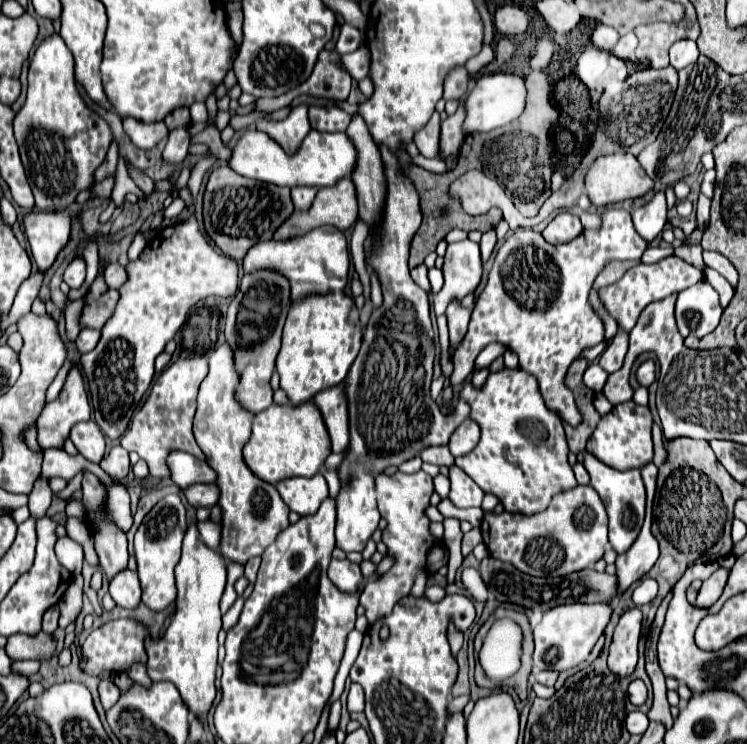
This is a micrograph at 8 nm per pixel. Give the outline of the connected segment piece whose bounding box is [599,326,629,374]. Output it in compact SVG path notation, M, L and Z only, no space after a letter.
M621 326L617 330L617 336L609 342L609 346L605 348L605 352L599 358L599 364L603 370L607 370L609 374L619 370L623 366L623 358L627 354L627 346L629 346L629 334L621 332Z

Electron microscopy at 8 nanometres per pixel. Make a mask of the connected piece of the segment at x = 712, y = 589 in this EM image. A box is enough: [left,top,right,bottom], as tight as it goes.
[695,568,729,608]

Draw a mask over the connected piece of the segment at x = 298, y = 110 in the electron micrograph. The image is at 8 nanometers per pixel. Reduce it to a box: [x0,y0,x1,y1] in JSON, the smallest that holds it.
[257,104,311,156]

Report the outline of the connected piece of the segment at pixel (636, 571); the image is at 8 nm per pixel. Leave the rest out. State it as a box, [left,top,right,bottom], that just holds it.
[617,516,659,592]

